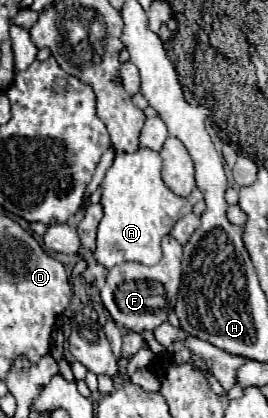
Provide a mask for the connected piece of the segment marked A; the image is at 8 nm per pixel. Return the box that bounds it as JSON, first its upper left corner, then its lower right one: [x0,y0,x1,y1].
[94,147,202,269]

